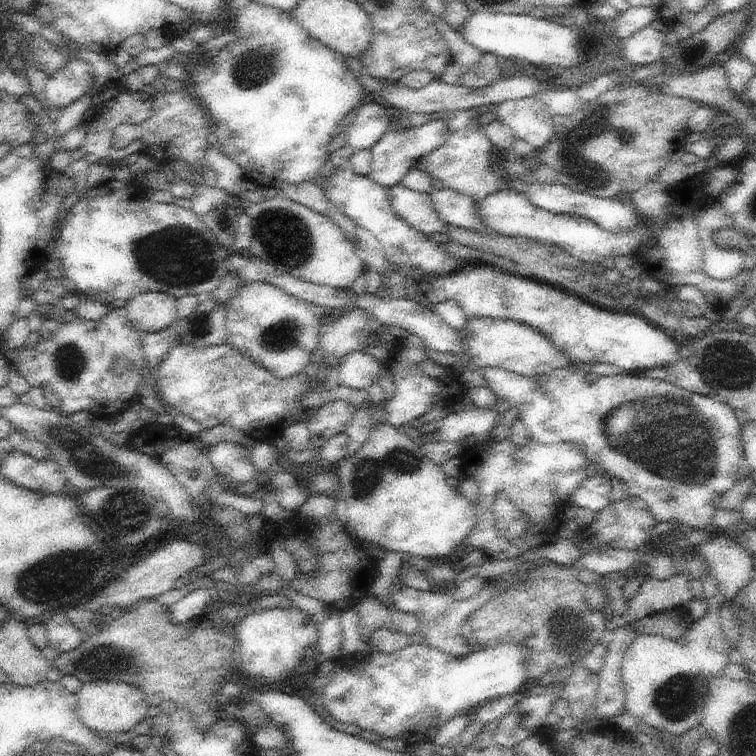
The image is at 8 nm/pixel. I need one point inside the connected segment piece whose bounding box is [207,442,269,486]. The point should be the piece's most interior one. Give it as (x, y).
(233, 461)

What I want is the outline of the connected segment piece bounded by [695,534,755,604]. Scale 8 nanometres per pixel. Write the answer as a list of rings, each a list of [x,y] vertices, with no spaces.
[[[717,534],[715,540],[697,546],[697,550],[709,562],[709,576],[715,576],[719,586],[719,600],[731,602],[753,578],[755,558],[749,550],[743,550],[735,540]]]

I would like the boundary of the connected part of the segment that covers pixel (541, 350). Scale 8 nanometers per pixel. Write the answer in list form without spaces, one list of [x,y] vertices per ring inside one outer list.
[[[473,318],[465,326],[467,338],[467,354],[473,360],[475,368],[503,368],[507,372],[515,372],[519,376],[535,378],[543,374],[551,374],[553,370],[563,370],[571,366],[571,360],[559,352],[539,330],[529,324],[499,320],[499,318]]]

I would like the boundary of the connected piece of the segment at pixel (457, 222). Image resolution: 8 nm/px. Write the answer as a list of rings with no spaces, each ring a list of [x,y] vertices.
[[[445,186],[441,190],[433,190],[429,196],[431,196],[435,212],[439,214],[439,218],[443,222],[453,224],[453,226],[461,226],[461,228],[467,228],[467,230],[477,230],[477,232],[483,232],[483,234],[491,232],[479,220],[477,204],[469,196],[459,194],[451,188],[445,188]]]

